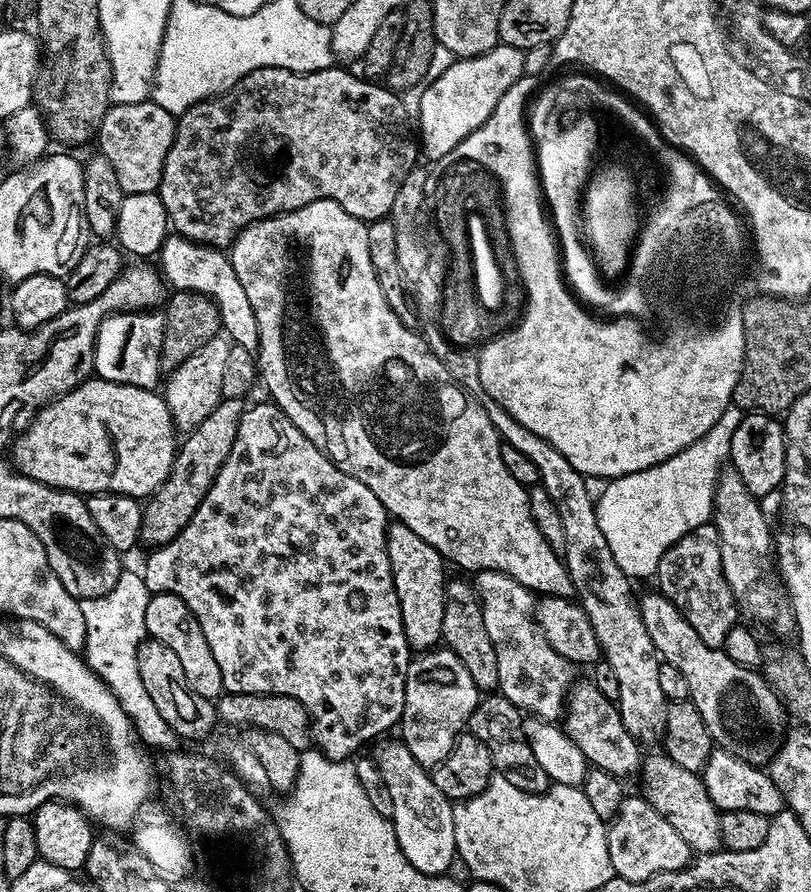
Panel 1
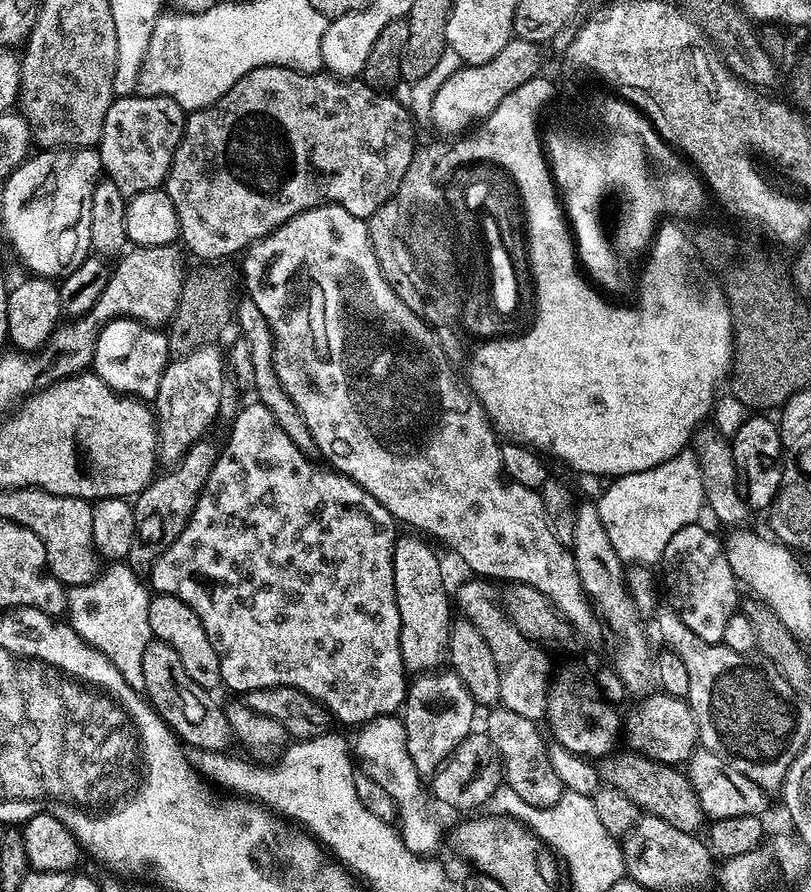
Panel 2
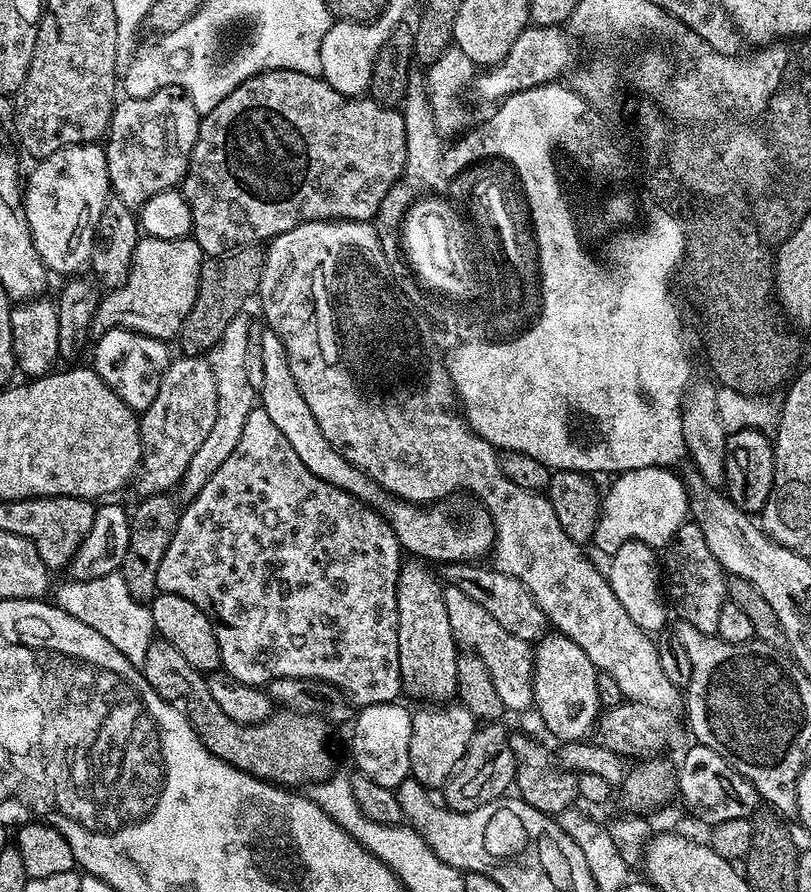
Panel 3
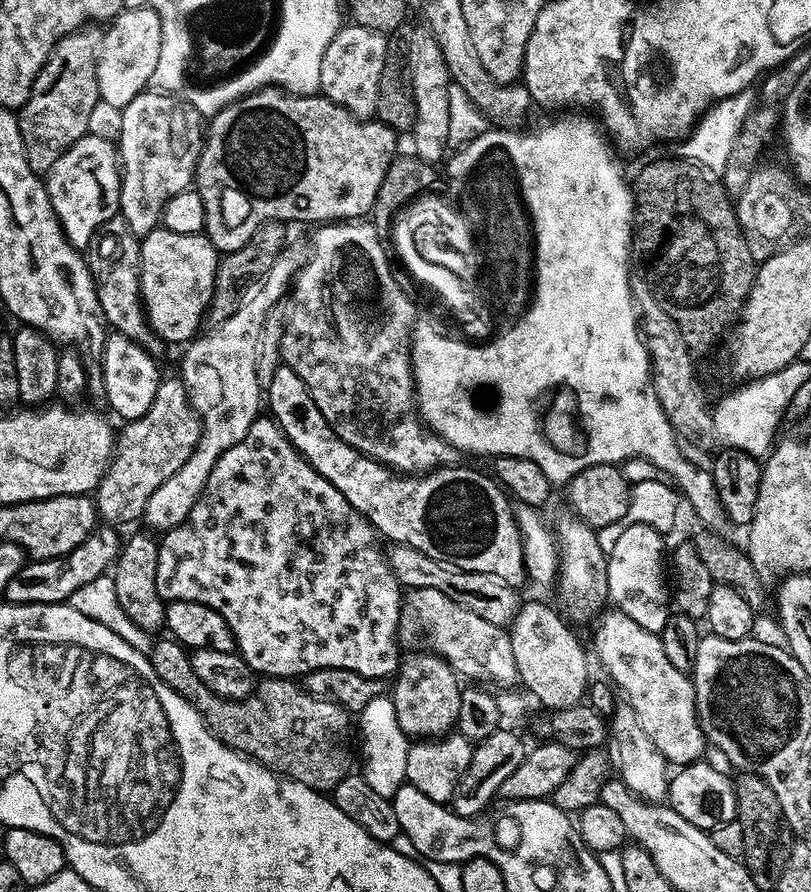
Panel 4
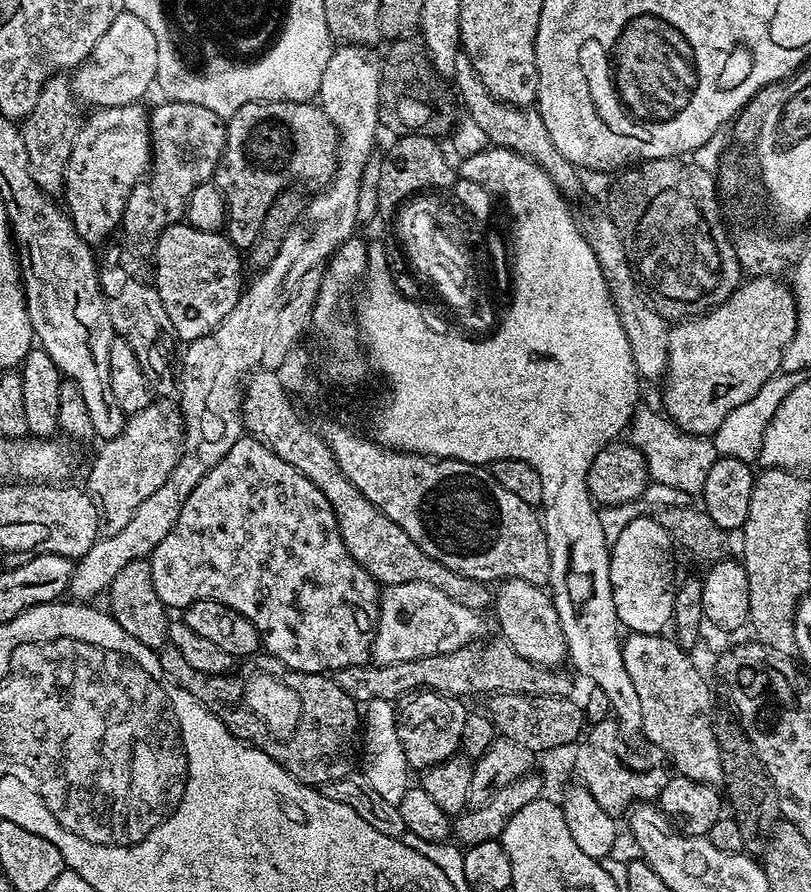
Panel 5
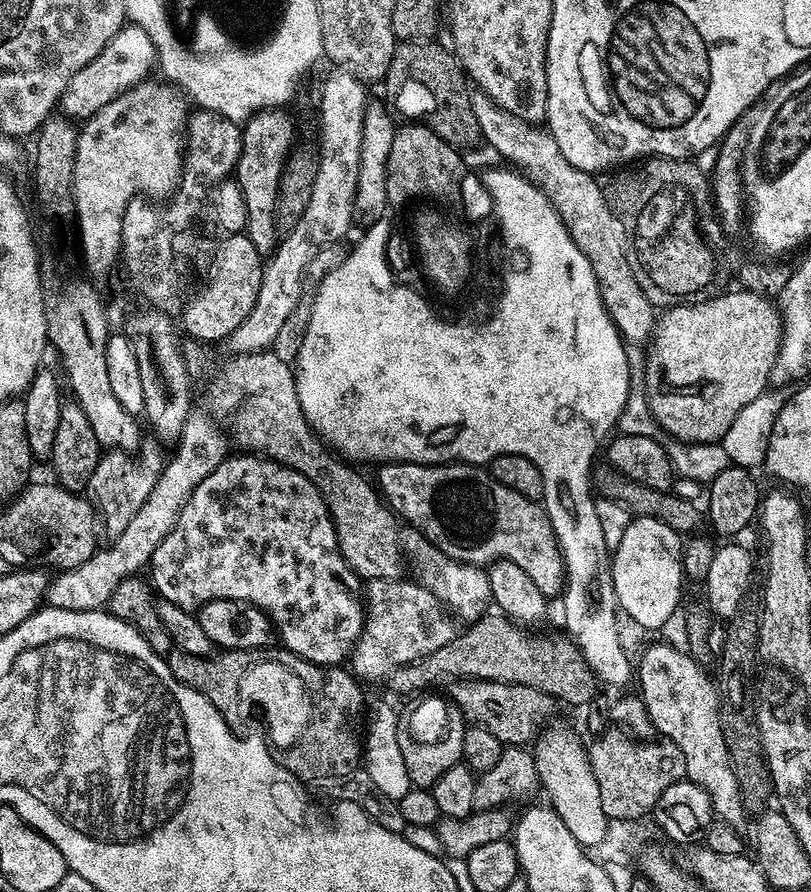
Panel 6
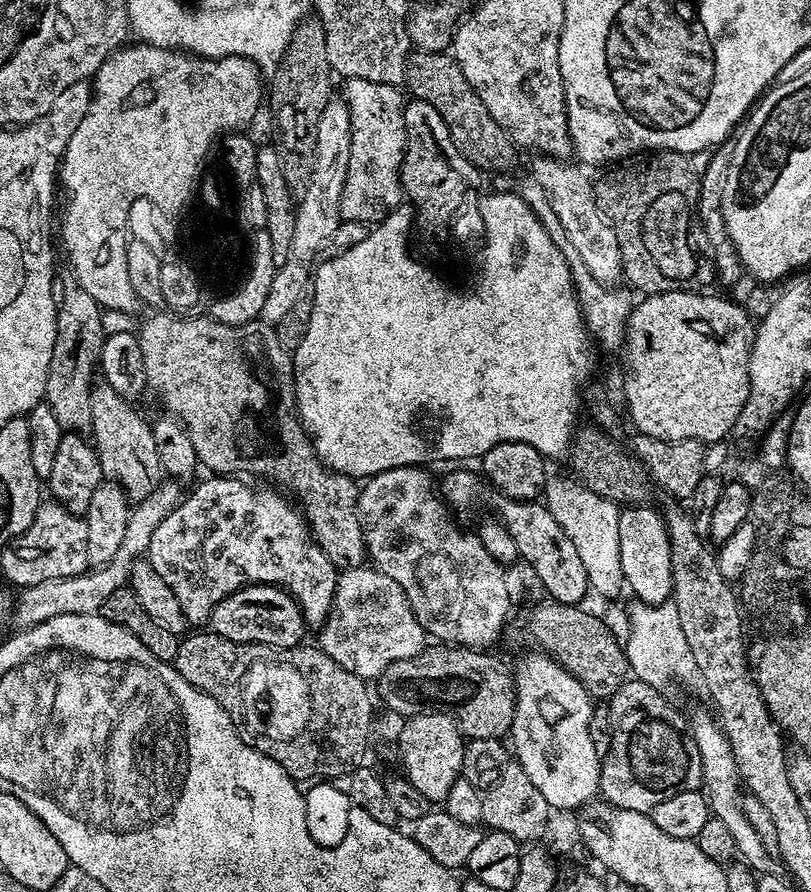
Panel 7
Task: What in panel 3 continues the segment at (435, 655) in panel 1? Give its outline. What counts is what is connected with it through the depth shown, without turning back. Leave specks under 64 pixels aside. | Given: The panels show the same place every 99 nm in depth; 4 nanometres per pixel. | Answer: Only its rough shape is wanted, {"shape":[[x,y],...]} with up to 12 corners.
{"shape":[[459,706],[412,712],[411,779],[443,789],[478,722]]}

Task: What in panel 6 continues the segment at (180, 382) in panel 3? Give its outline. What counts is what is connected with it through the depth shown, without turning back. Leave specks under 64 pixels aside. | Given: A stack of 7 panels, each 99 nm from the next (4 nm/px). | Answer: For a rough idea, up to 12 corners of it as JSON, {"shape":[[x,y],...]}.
{"shape":[[157,447],[101,455],[87,487],[117,540],[160,476]]}

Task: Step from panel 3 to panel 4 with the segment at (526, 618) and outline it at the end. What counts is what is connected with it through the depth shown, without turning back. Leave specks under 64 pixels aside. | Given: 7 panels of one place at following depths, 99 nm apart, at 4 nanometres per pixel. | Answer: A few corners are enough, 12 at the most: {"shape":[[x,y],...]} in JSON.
{"shape":[[393,545],[405,589],[439,590],[500,627],[522,598],[496,575]]}

